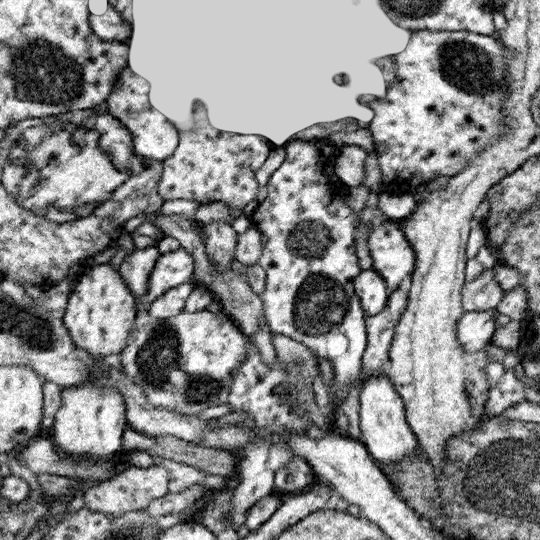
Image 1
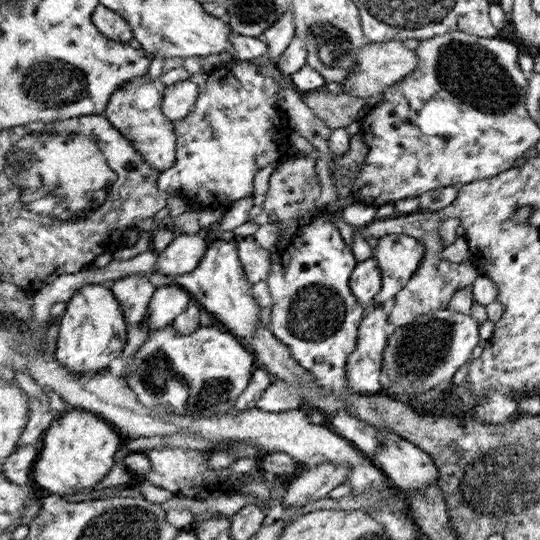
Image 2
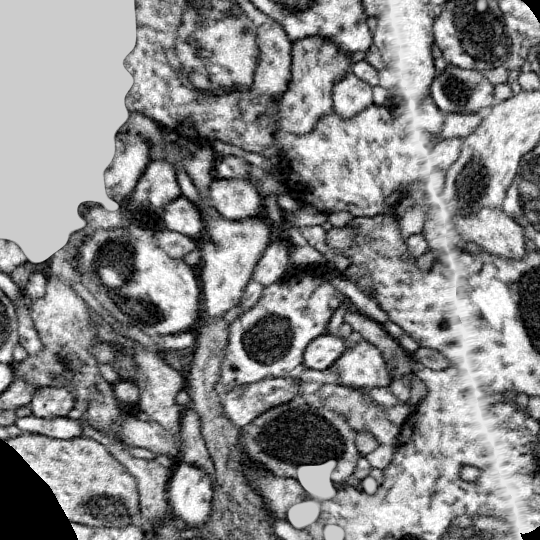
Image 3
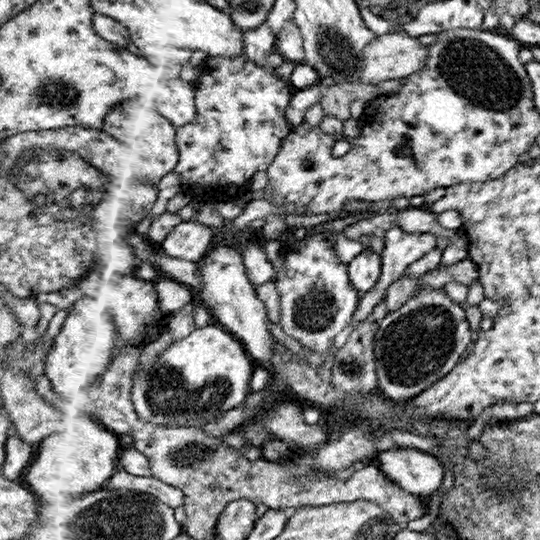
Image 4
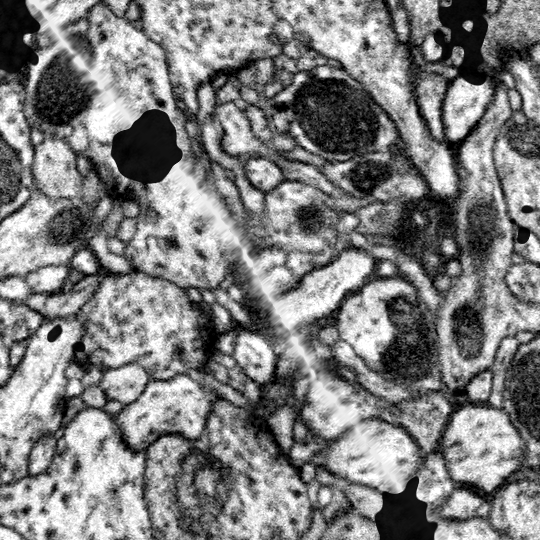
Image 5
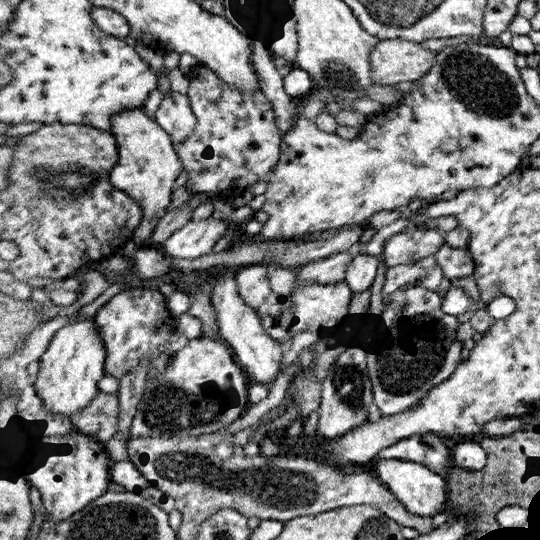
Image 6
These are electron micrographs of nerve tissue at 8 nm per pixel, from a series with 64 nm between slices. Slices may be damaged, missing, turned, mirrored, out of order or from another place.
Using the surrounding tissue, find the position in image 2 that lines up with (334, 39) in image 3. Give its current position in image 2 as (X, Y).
(125, 84)

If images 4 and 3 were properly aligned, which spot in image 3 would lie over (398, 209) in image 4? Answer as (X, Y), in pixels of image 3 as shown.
(392, 337)

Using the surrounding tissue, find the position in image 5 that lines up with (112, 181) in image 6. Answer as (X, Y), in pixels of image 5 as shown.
(199, 440)

